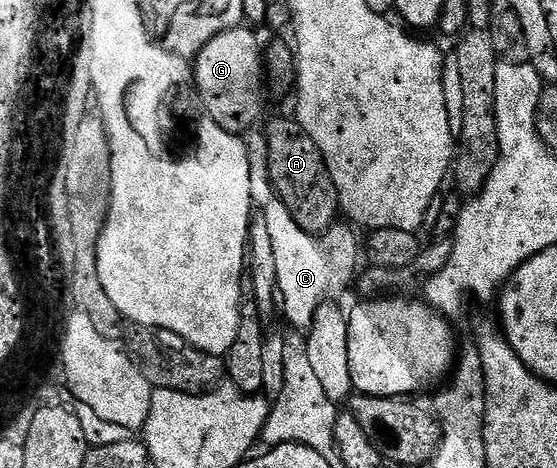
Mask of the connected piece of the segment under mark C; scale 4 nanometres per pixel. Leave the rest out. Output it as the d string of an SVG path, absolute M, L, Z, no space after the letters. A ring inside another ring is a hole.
M251 129L243 138L247 145L248 165L251 168L253 205L256 210L263 212L263 218L267 221L267 231L271 236L271 245L275 245L277 290L280 302L283 304L283 313L285 311L289 316L291 326L307 329L313 324L313 318L321 308L321 304L332 296L329 294L336 287L343 286L349 278L350 280L354 278L358 270L357 235L351 228L341 227L342 225L331 226L320 235L312 235L302 229L295 221L295 217L291 217L284 203L276 198L276 191L270 180L270 158L264 132ZM353 270L355 270L354 275Z

